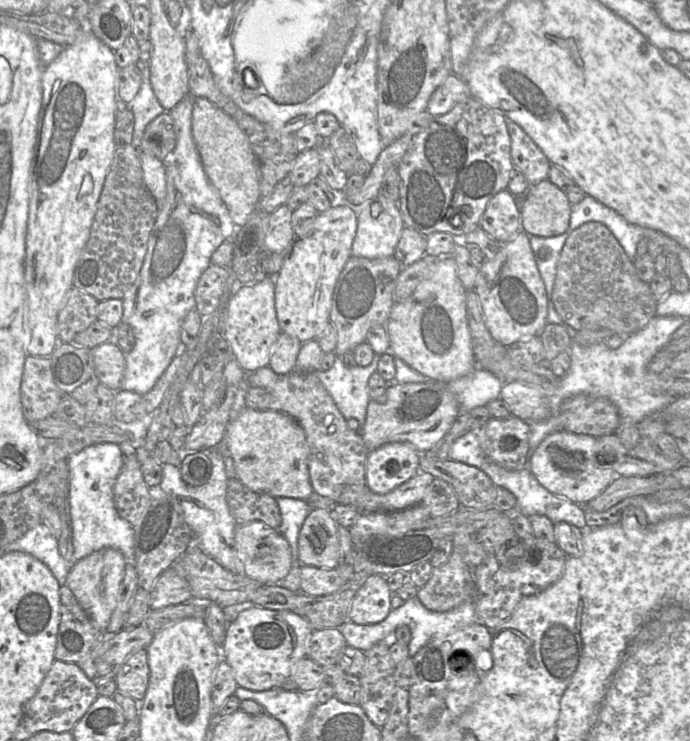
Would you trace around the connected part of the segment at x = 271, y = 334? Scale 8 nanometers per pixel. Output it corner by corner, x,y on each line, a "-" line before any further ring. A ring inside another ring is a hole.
275,277
256,284
239,285
227,307
224,337
239,366
251,373
269,365
271,352
281,333
275,309

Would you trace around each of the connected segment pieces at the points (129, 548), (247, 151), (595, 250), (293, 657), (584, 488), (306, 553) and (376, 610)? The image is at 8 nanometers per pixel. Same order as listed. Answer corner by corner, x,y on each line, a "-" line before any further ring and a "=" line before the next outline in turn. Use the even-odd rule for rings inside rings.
115,443
91,445
68,458
69,509
74,548
69,560
71,565
105,548
119,550
129,561
133,559
133,526
119,516
113,500
113,486
123,464
123,454
=
194,98
192,110
192,136
205,174
226,205
235,226
242,227
252,213
259,209
260,165
249,138
239,124
221,108
205,98
=
599,222
584,223
567,238
557,263
552,300
563,321
576,331
608,329
622,336
645,327
657,307
650,285
639,278
633,261
=
249,608
228,624
221,659
230,666
239,687
251,691
280,688
290,678
295,663
306,657
312,632
309,623
291,611
=
553,432
530,453
527,468
541,486
552,494
585,505
620,477
614,470
604,468
597,462
596,440
597,437
589,435
=
314,508
306,517
298,538
298,559
306,566
334,569
340,554
337,522
329,508
=
370,575
354,596
349,621
358,625
373,625
383,621
391,609
393,594
380,575

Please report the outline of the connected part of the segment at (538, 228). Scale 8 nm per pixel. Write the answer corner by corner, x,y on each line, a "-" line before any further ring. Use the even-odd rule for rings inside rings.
548,179
530,185
519,201
521,229
528,235
560,235
569,225
571,206
566,193

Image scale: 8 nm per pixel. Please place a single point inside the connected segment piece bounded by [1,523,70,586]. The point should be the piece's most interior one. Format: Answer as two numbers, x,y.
39,542

